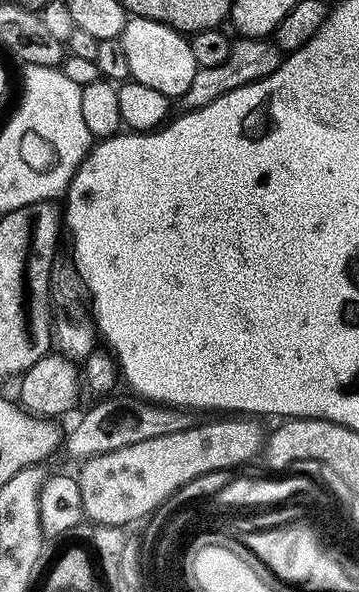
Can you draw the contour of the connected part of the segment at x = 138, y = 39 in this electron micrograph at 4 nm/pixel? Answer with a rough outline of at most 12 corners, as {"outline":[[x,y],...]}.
{"outline":[[133,16],[120,40],[129,78],[171,100],[199,67],[189,38]]}

